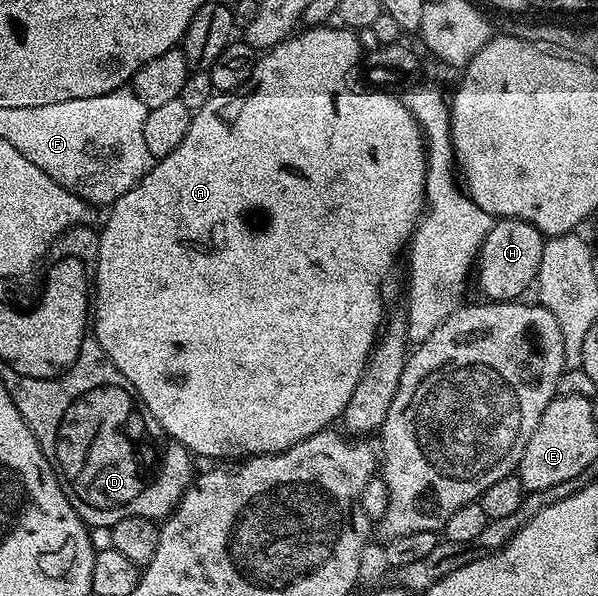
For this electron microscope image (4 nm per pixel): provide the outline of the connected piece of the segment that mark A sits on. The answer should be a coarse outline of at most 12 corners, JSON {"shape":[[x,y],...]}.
{"shape":[[297,30],[99,228],[94,326],[208,461],[343,416],[425,209]]}

